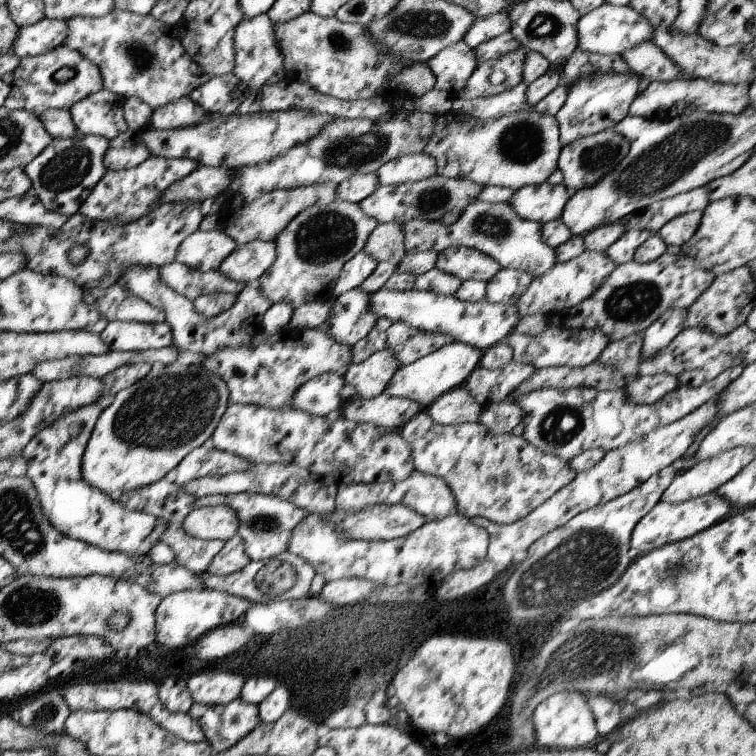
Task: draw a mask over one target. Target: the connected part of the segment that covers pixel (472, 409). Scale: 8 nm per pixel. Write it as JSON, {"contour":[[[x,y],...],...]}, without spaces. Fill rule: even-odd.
{"contour":[[[462,385],[448,390],[425,408],[429,418],[440,425],[477,423],[480,406]]]}

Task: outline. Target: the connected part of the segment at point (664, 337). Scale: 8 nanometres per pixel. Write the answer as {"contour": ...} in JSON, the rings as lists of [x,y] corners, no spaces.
{"contour":[[[684,309],[667,310],[661,314],[651,326],[642,332],[642,346],[640,356],[651,358],[657,356],[661,348],[665,348],[673,337],[685,326],[684,319],[686,311]]]}

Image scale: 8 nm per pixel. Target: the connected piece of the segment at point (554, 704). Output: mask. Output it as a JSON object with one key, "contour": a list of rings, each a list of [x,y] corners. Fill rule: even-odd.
{"contour":[[[561,691],[548,696],[531,714],[535,746],[541,749],[567,750],[583,748],[597,736],[596,724],[589,705],[578,691]]]}

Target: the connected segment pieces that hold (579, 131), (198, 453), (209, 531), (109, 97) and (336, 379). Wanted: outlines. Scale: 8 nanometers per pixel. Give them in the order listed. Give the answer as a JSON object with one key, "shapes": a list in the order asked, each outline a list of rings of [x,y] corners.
{"shapes":[[[[603,72],[603,74],[583,74],[575,84],[567,86],[567,94],[563,106],[554,114],[558,124],[559,144],[567,146],[569,142],[595,133],[611,129],[625,115],[632,100],[637,96],[639,75],[633,72],[617,74],[617,72]]],[[[207,440],[183,457],[183,460],[171,470],[170,479],[181,488],[189,480],[224,475],[228,472],[243,472],[249,466],[251,462],[247,462],[245,458],[217,450]]],[[[212,504],[189,511],[180,527],[191,538],[226,541],[237,532],[237,516],[229,506]]],[[[101,89],[75,102],[68,111],[79,135],[97,135],[113,140],[128,129],[122,102],[122,97]]],[[[323,373],[299,386],[291,398],[290,407],[311,416],[330,417],[336,415],[347,400],[339,396],[345,385],[343,376]]]]}

